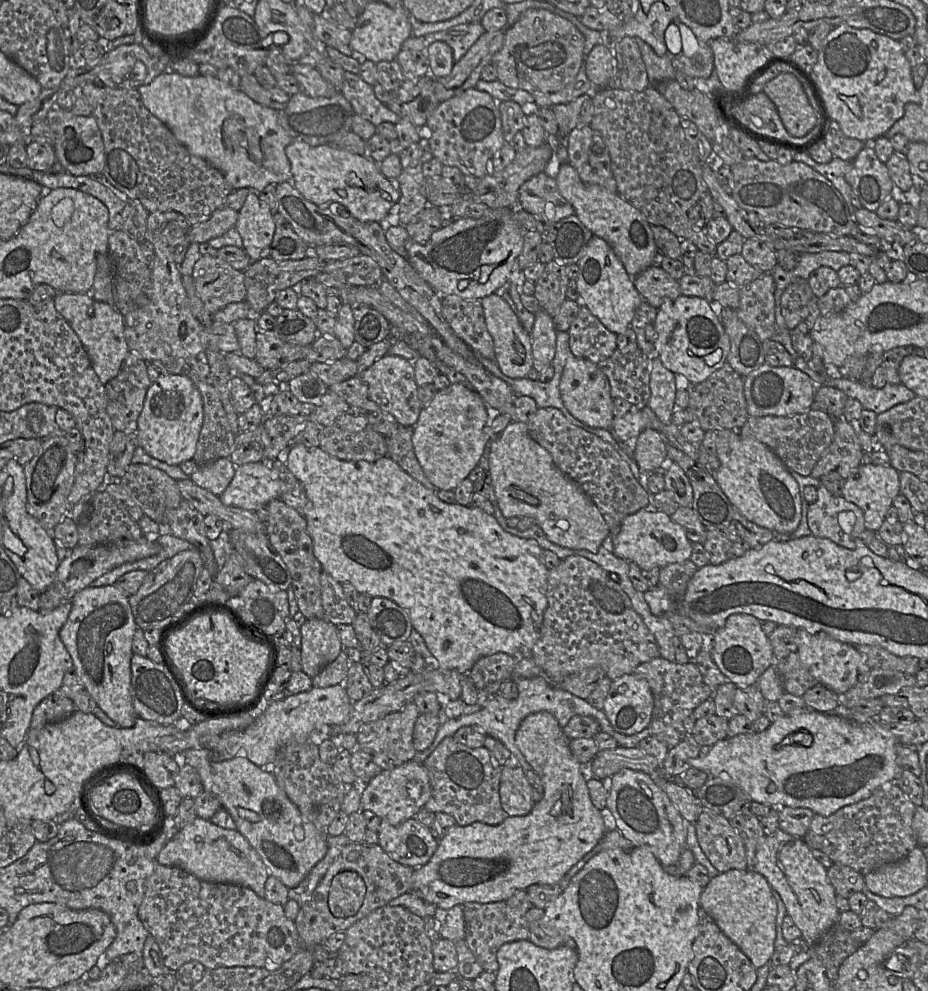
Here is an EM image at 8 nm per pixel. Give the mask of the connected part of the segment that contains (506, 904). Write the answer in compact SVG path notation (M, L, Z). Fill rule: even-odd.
M518 890L509 899L498 902L463 904L464 940L484 971L496 974L499 969L497 951L503 944L529 940L529 925L526 914L532 907L533 904L529 900L526 890Z

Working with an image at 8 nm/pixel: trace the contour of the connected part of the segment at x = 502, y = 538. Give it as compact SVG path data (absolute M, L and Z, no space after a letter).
M295 444L288 447L285 464L305 488L308 502L305 506L304 517L313 543L313 553L321 564L322 570L339 583L352 584L360 594L389 598L404 608L410 617L412 627L423 637L439 668L467 674L475 662L483 656L498 652L507 653L517 659L531 656L531 649L538 638L547 606L546 587L549 571L542 559L542 548L536 540L520 538L506 532L493 515L479 508L457 503L447 504L441 501L435 492L425 488L387 456L373 462L343 461L330 456L320 447Z

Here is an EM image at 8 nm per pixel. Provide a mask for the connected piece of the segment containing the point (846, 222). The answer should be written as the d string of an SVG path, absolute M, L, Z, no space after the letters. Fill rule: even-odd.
M744 158L730 167L734 187L731 196L747 212L755 212L765 225L780 224L813 233L849 236L856 225L841 193L823 175L802 162L781 165L777 160L763 162Z

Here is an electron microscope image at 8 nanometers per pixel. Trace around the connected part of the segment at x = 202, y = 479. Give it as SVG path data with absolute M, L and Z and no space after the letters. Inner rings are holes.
M219 458L208 464L200 465L190 475L190 479L201 488L220 496L231 483L236 466L229 458Z

